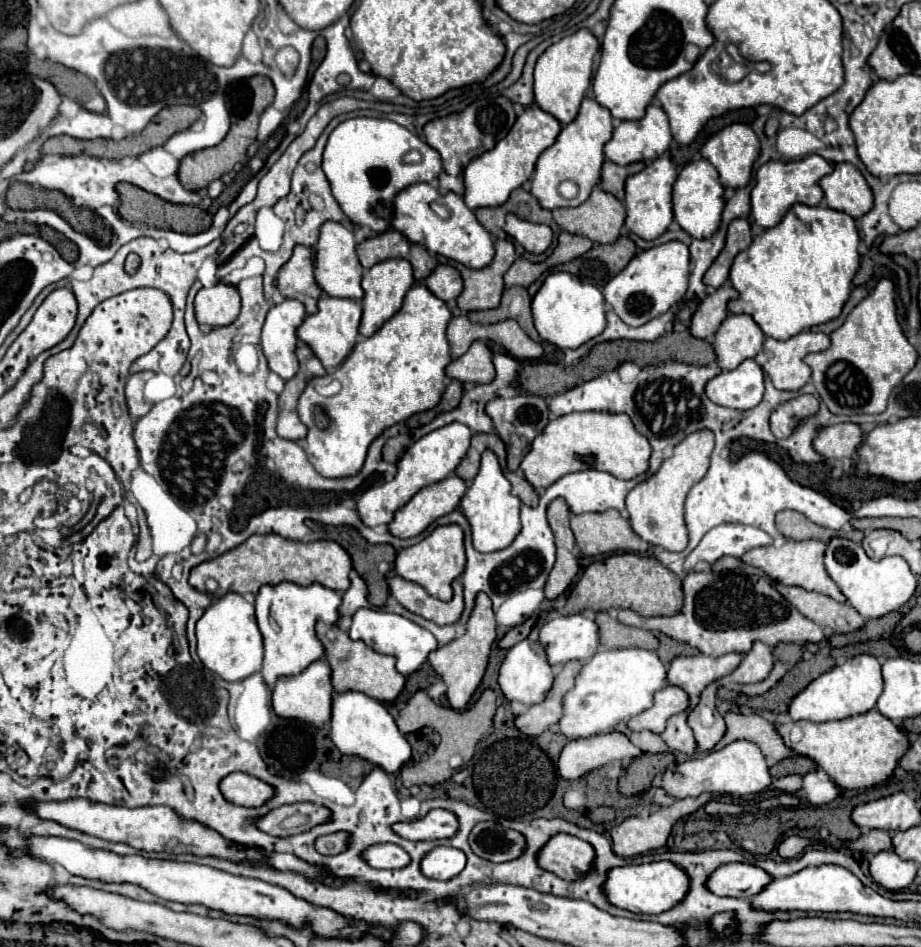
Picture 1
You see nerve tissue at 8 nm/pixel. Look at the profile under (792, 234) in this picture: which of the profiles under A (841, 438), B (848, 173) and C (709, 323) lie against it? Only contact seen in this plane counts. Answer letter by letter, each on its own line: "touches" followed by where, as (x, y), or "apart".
A: apart
B: touches (841, 211)
C: touches (733, 298)

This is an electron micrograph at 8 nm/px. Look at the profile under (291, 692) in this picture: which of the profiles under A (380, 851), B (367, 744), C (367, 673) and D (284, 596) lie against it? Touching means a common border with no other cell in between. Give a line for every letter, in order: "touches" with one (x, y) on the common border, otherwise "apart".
A: apart
B: touches (331, 708)
C: touches (331, 673)
D: touches (299, 672)

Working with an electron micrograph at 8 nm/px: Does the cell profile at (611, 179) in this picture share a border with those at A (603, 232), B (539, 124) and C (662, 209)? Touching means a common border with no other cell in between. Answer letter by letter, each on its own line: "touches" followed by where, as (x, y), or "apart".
A: touches (609, 193)
B: apart
C: touches (629, 177)

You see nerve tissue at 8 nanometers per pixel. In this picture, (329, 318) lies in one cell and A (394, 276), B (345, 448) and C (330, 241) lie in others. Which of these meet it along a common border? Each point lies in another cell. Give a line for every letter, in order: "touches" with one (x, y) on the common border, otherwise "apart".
A: touches (360, 319)
B: touches (346, 357)
C: touches (342, 297)

